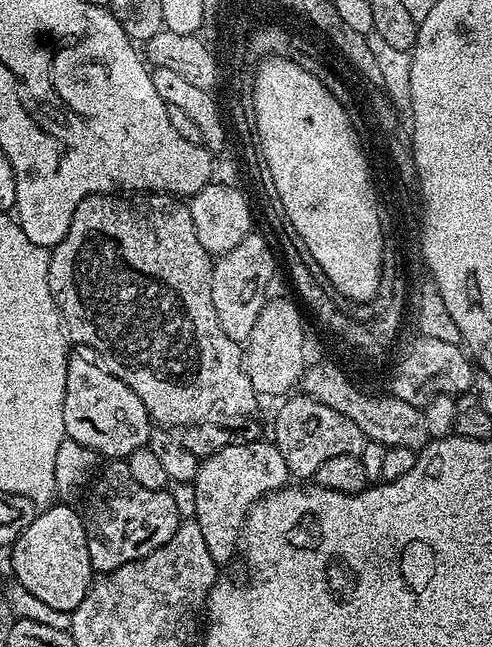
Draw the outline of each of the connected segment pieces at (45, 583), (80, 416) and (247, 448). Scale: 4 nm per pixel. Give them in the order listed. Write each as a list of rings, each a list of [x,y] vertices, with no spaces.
[[[56,502],[37,511],[34,522],[10,545],[15,583],[30,590],[46,606],[69,614],[86,598],[94,579],[84,518],[72,508],[71,503]]]
[[[69,355],[64,399],[65,437],[94,450],[97,457],[126,458],[134,454],[134,450],[147,445],[153,421],[142,398],[138,398],[138,394],[134,394],[134,390],[130,390],[130,386],[126,386],[126,382],[119,380],[113,372],[92,360]]]
[[[271,439],[268,440],[244,440],[233,442],[222,450],[214,454],[203,457],[190,485],[192,491],[192,504],[196,507],[194,519],[202,530],[202,536],[206,538],[206,546],[210,549],[210,554],[218,566],[224,563],[236,552],[236,543],[241,543],[242,533],[246,528],[248,512],[259,500],[268,492],[274,492],[278,488],[283,488],[289,483],[290,473],[286,466],[286,458],[278,450],[278,446]]]

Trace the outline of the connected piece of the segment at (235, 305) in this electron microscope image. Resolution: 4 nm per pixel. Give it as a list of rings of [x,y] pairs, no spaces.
[[[250,234],[242,238],[238,246],[234,246],[223,256],[215,257],[212,265],[210,294],[214,298],[214,314],[218,314],[218,322],[222,325],[222,330],[226,330],[226,335],[238,342],[247,342],[250,338],[250,330],[254,330],[258,314],[262,314],[270,299],[268,287],[276,272],[276,260],[272,257],[271,246],[256,235]]]

